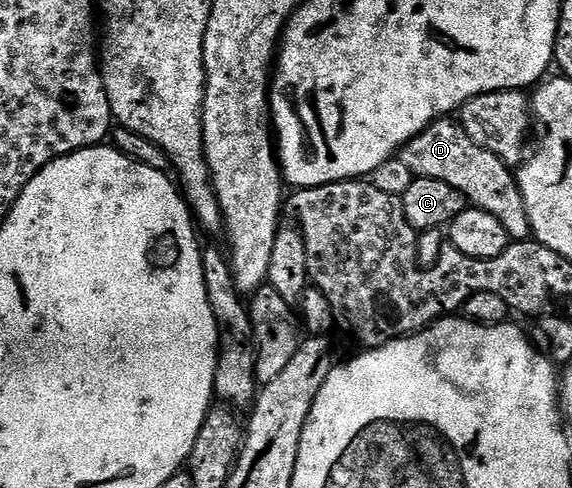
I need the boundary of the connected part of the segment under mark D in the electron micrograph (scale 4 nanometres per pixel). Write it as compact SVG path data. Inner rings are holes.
M440 120L427 126L417 137L403 145L398 158L403 161L405 168L409 168L412 176L445 180L445 184L464 194L474 209L489 212L489 216L497 216L513 240L530 239L531 225L525 212L525 202L519 197L519 184L512 167L468 138L462 125L452 122Z

